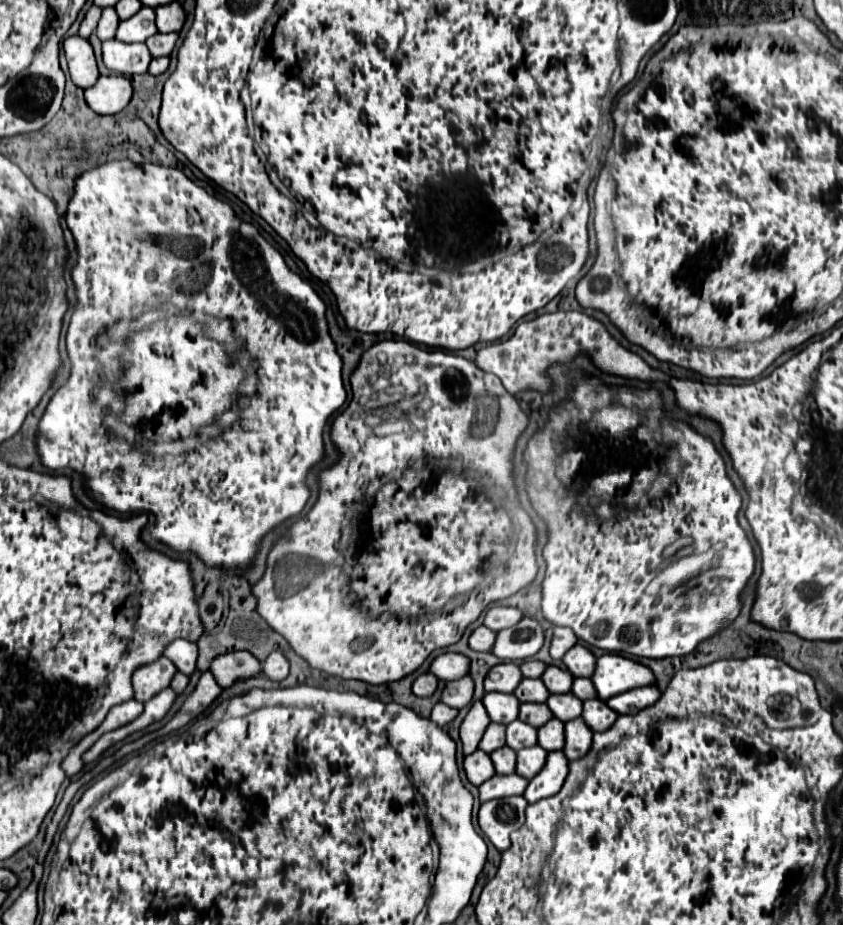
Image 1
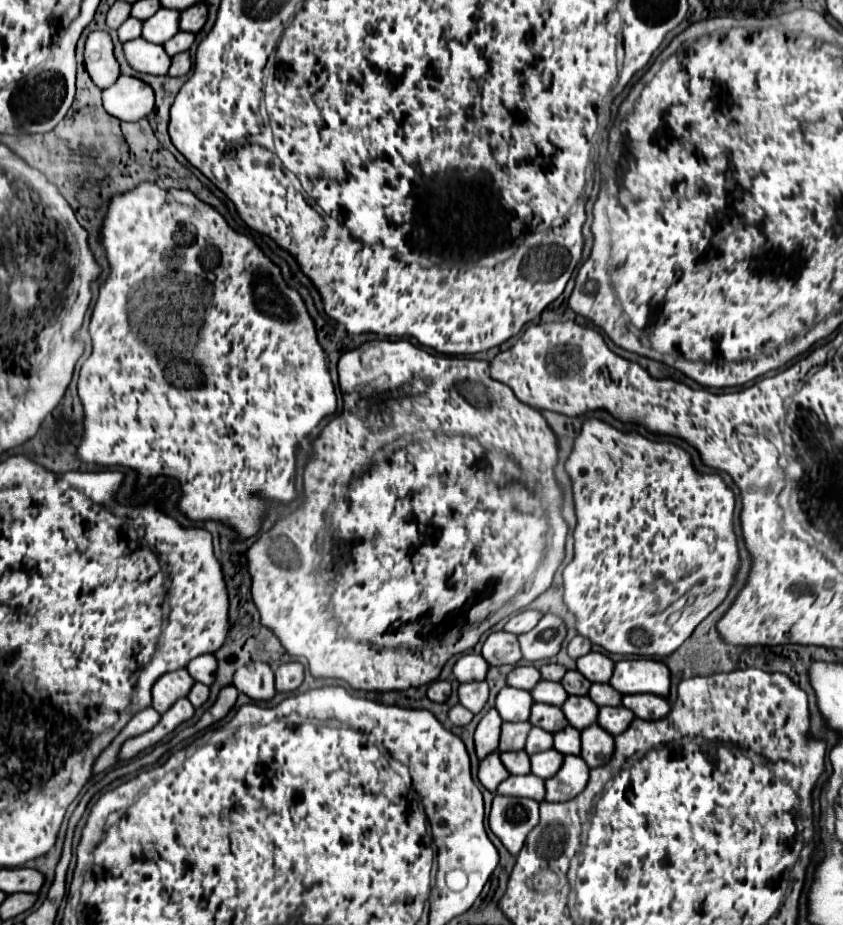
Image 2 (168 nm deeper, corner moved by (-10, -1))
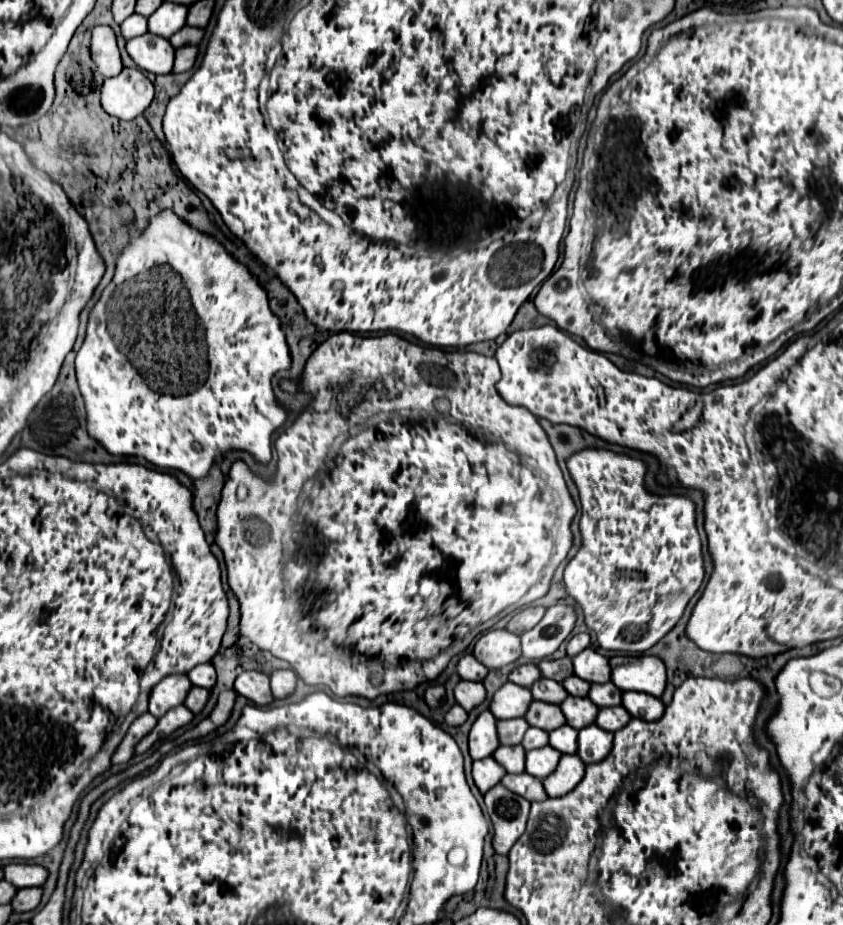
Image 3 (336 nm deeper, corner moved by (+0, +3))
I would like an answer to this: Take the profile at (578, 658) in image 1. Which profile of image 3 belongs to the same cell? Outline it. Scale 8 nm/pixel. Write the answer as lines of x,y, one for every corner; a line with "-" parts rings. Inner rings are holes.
592,648
582,650
572,658
574,664
574,674
582,680
588,680
590,684
594,682
608,682
610,680
610,664
608,658
594,652

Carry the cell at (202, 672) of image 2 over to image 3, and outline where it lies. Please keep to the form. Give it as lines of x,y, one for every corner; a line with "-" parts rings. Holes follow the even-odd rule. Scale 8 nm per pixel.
198,664
188,672
188,678
192,680
194,686
202,688
212,688
216,682
216,670
212,664

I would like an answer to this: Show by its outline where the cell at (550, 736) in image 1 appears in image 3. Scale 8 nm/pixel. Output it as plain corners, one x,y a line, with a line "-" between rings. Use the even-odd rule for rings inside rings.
564,724
550,732
550,746
562,754
576,754
576,750
578,750
576,736
578,736
578,732
574,728
570,728
568,724

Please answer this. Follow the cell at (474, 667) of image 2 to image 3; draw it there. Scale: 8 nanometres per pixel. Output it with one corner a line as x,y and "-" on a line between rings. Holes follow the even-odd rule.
464,654
460,656
458,664
456,664
456,672
462,680
476,680
480,682
486,674
488,674
488,668
482,666
472,654

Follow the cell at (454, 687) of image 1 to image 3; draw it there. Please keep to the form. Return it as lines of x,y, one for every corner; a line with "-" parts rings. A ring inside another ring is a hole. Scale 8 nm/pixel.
460,680
454,688
454,696
456,696
456,702
466,710
470,712
474,706
482,704
484,698
486,698
486,690
482,686
482,682
466,682
466,680

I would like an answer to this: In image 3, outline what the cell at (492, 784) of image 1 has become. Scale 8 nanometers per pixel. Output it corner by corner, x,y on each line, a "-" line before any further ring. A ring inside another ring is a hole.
522,772
522,774
506,774
502,780
500,780
502,786
506,786
510,792
514,794
520,794
524,796
526,800
530,802
536,802
536,800
546,800
546,792
544,792
544,786
538,778
530,776
528,772

